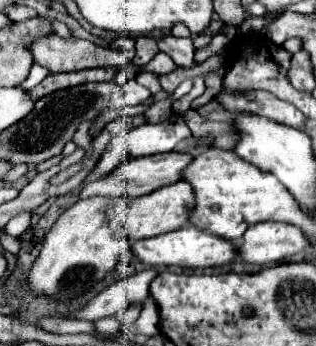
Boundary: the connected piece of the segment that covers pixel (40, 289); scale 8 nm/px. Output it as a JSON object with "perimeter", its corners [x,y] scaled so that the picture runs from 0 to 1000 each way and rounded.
{"perimeter":[[[332,569],[256,575],[174,639],[174,650],[142,679],[130,731],[104,754],[85,795],[98,847],[174,870],[225,870],[275,847],[301,818],[326,812],[339,789],[364,783],[370,743],[408,720],[408,691],[389,679],[358,679],[358,668],[339,656],[339,587],[345,575]]]}

